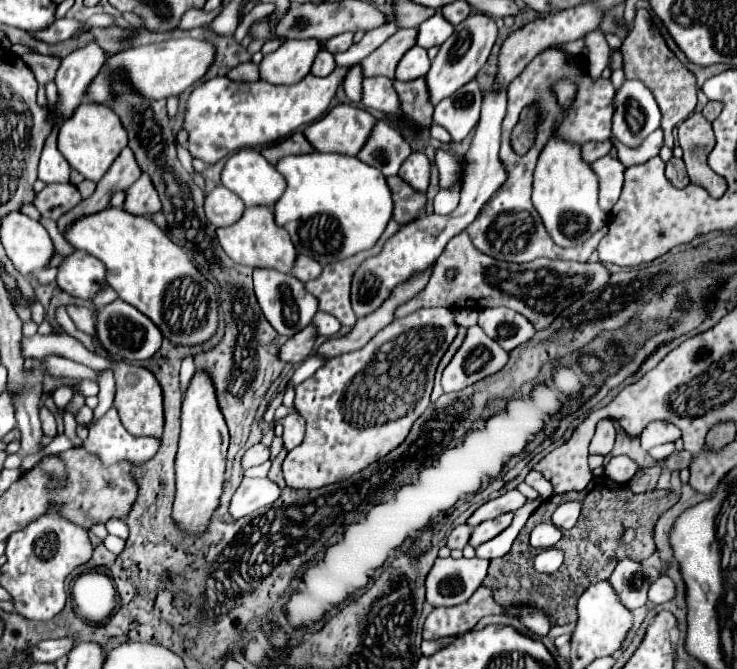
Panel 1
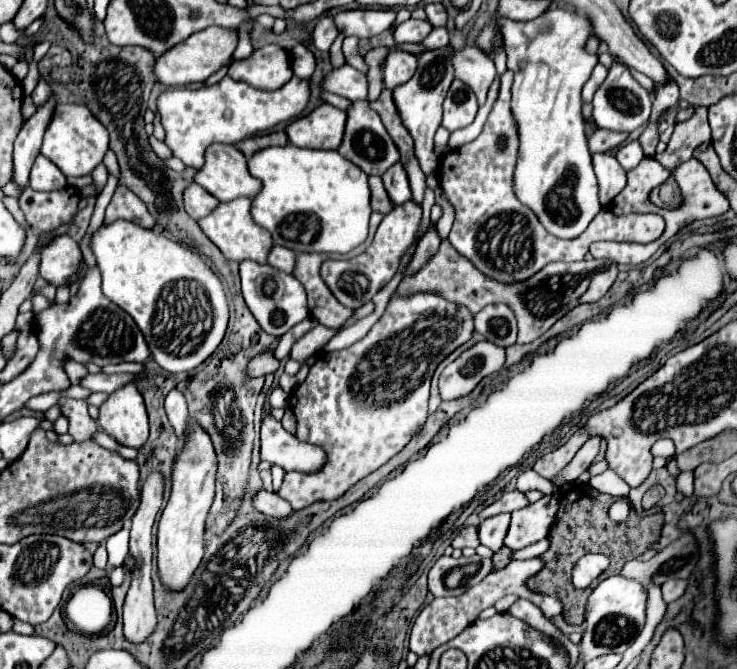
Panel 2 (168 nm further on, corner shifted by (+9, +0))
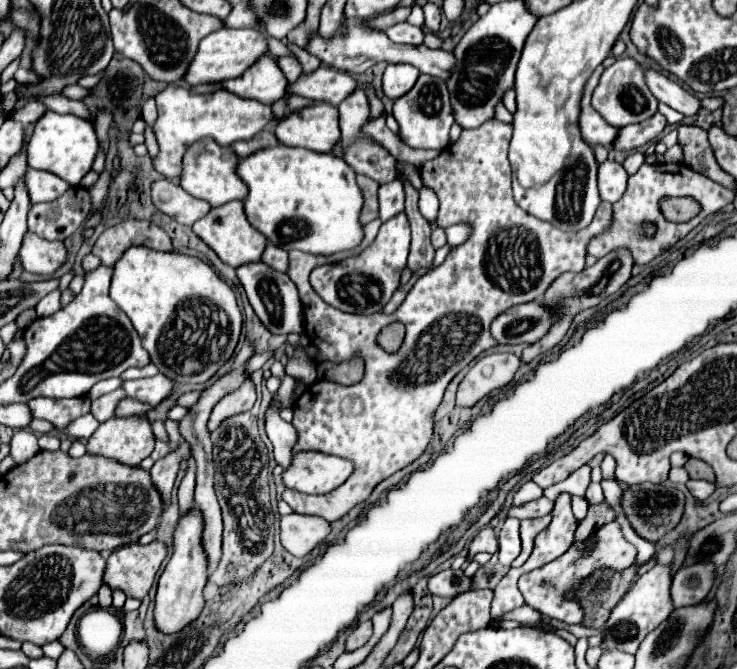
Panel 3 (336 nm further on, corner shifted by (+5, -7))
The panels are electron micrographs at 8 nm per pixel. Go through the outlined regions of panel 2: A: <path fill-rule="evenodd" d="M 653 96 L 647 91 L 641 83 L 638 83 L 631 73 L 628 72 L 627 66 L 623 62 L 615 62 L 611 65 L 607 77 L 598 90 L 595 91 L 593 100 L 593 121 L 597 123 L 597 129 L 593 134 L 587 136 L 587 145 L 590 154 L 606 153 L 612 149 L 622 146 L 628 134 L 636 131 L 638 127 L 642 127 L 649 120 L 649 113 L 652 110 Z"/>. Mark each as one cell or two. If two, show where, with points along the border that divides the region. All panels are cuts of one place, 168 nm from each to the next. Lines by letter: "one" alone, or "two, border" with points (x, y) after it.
A: two, border (597, 128), (606, 128), (627, 134)

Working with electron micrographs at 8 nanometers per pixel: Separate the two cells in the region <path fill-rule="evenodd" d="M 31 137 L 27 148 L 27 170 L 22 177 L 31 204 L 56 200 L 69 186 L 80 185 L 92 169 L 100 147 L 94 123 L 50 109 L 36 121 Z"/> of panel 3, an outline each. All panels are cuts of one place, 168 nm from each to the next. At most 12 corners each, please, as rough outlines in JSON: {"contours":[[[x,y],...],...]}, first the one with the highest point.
{"contours":[[[50,109],[27,167],[80,185],[100,147],[94,123]],[[30,167],[22,178],[31,204],[56,200],[69,187]]]}

